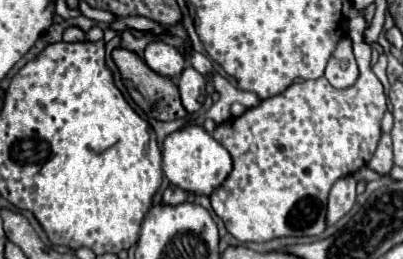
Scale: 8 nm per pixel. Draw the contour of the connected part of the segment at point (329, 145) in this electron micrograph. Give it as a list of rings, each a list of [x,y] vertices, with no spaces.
[[[360,21],[360,23],[350,23],[350,39],[352,39],[353,53],[359,67],[358,81],[356,81],[352,87],[342,89],[342,91],[340,91],[340,89],[334,89],[334,87],[328,83],[328,79],[324,79],[324,77],[320,77],[320,79],[316,79],[316,81],[296,81],[296,83],[292,83],[286,91],[282,91],[282,93],[278,93],[278,95],[274,95],[274,97],[268,97],[268,99],[260,101],[260,105],[256,105],[256,107],[252,107],[252,109],[246,109],[246,113],[242,113],[240,117],[228,119],[228,121],[220,123],[220,125],[214,129],[212,137],[226,147],[226,151],[230,153],[230,157],[232,157],[234,163],[232,163],[232,171],[230,171],[230,175],[226,177],[226,181],[224,181],[218,189],[214,189],[214,193],[210,195],[210,201],[212,201],[214,213],[224,221],[228,233],[234,235],[238,241],[242,241],[242,243],[246,243],[246,241],[262,243],[262,241],[270,241],[270,239],[276,239],[276,237],[320,235],[320,233],[326,229],[326,201],[328,201],[330,187],[332,187],[340,177],[356,173],[356,171],[358,171],[360,167],[364,167],[364,165],[370,161],[370,157],[374,155],[374,149],[376,149],[376,145],[378,145],[378,141],[380,141],[380,135],[382,135],[380,121],[382,121],[382,115],[386,113],[386,95],[384,95],[382,83],[378,81],[378,77],[376,77],[374,71],[370,69],[370,47],[368,47],[368,45],[364,43],[364,39],[362,39],[364,27],[366,27],[366,23],[362,23],[362,21]]]

